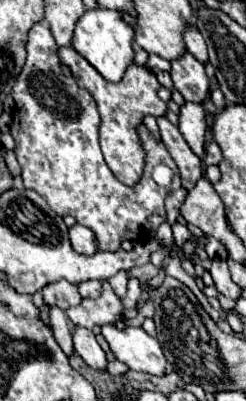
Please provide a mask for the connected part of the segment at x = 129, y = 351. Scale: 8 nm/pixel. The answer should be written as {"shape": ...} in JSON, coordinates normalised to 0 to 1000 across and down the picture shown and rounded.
{"shape":[[[423,810],[415,835],[472,895],[512,905],[520,920],[585,925],[610,935],[667,935],[683,905],[650,875],[650,855],[577,815],[512,815],[488,825],[472,810]]]}

